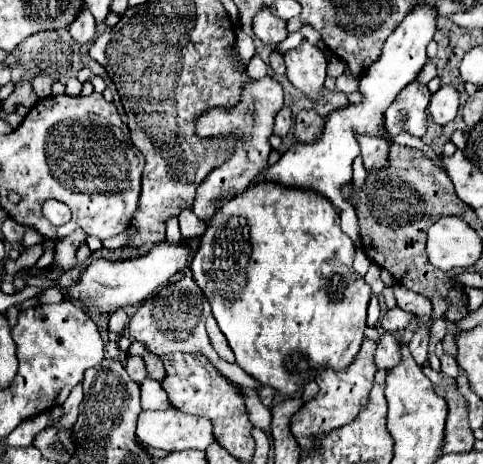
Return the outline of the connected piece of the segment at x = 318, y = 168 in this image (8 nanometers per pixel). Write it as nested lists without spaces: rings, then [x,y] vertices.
[[[417,2],[417,6],[413,6],[411,12],[407,12],[405,20],[387,38],[379,60],[373,62],[371,68],[363,72],[361,84],[359,84],[359,92],[365,94],[363,102],[357,106],[345,106],[341,110],[331,112],[331,116],[327,118],[323,136],[315,144],[297,144],[291,150],[287,150],[281,156],[281,160],[265,172],[265,180],[279,182],[283,186],[313,188],[313,190],[325,194],[337,208],[341,208],[345,212],[345,232],[351,238],[357,238],[359,224],[357,224],[355,208],[351,204],[347,204],[341,196],[341,186],[351,182],[351,174],[353,174],[351,164],[353,164],[355,156],[359,156],[359,144],[355,140],[355,134],[373,134],[373,136],[383,138],[383,134],[381,134],[383,114],[385,114],[387,106],[395,100],[395,96],[409,82],[413,82],[417,78],[419,70],[427,62],[425,48],[433,40],[435,32],[437,32],[437,10],[433,10],[431,4]]]

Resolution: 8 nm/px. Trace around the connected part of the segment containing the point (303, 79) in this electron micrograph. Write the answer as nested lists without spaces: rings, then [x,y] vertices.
[[[303,40],[297,48],[285,52],[283,58],[289,82],[309,98],[321,98],[327,68],[325,54],[317,46]]]

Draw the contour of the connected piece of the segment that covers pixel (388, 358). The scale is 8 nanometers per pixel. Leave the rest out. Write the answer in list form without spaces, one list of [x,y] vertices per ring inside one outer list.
[[[383,334],[373,356],[375,366],[383,370],[391,370],[393,366],[397,366],[401,360],[399,348],[401,348],[401,338],[397,334]]]

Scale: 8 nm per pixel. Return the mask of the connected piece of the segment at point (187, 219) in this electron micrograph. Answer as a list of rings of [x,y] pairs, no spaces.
[[[185,210],[179,214],[179,226],[183,236],[201,236],[205,230],[205,224],[191,210]]]

